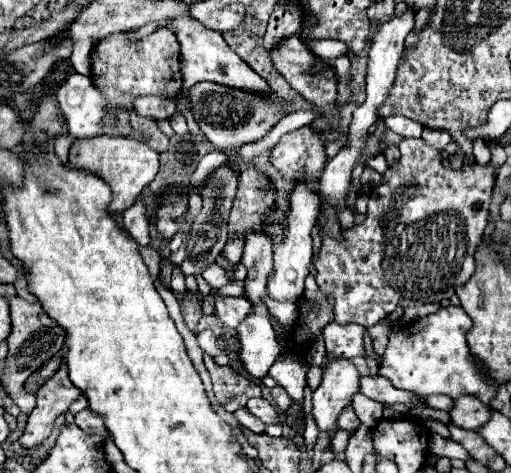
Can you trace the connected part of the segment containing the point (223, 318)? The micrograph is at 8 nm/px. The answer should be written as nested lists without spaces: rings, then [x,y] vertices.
[[[215,296],[215,311],[218,321],[224,327],[236,329],[250,313],[252,313],[252,303],[246,297],[221,297]]]

